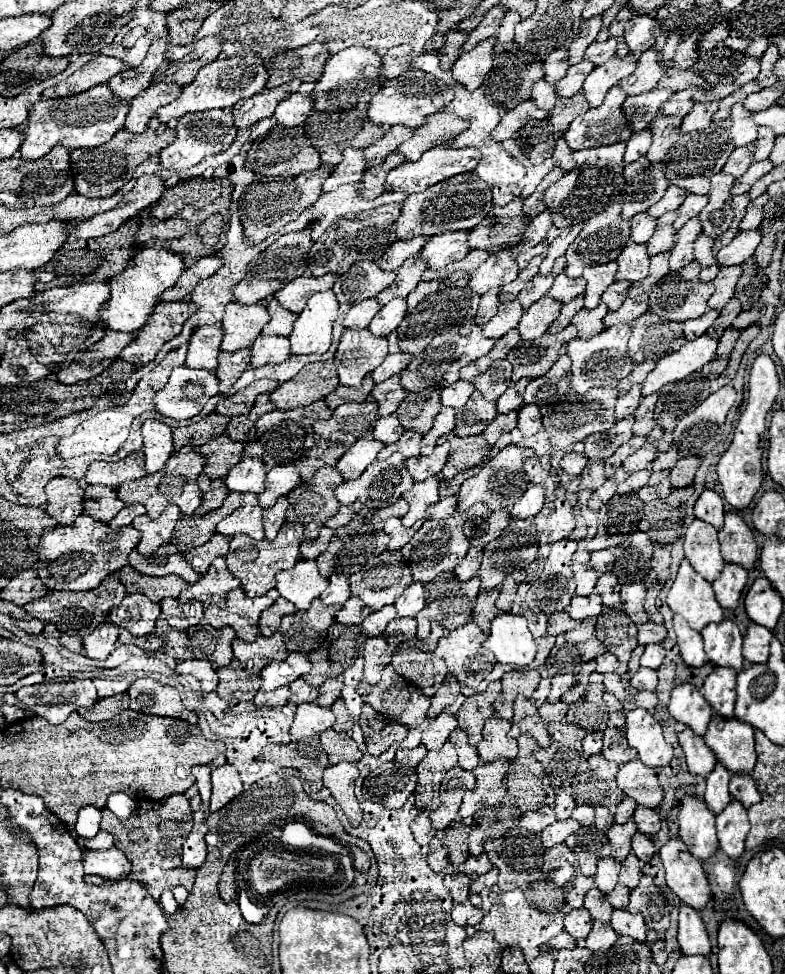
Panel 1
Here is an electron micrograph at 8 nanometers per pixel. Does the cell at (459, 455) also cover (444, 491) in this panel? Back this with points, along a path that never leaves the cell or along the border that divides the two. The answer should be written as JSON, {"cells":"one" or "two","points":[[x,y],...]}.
{"cells":"two","points":[[441,478],[450,480],[461,471],[484,464]]}

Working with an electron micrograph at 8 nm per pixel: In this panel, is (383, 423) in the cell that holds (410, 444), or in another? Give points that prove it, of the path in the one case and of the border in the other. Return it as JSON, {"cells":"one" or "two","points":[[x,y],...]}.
{"cells":"two","points":[[385,444],[395,443],[396,441],[398,441],[398,439],[400,439],[400,437],[405,433],[405,431]]}

